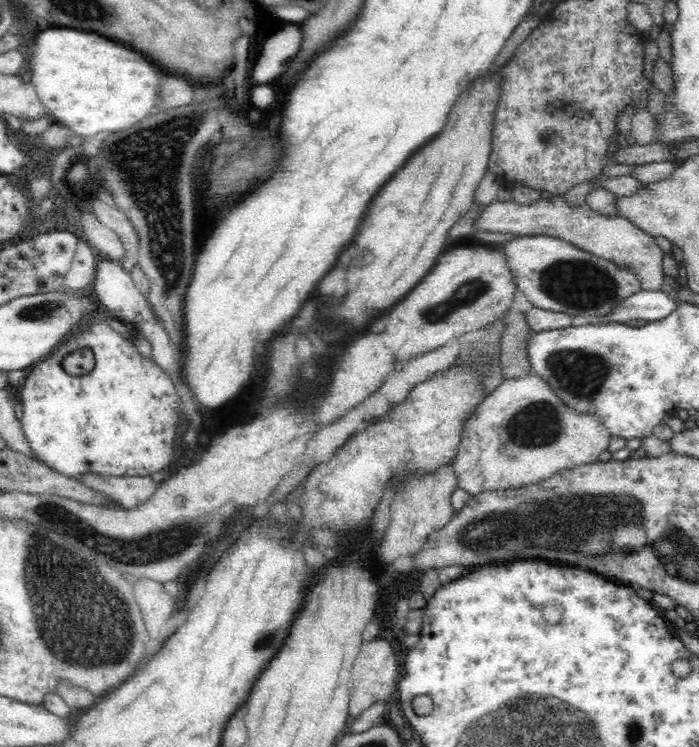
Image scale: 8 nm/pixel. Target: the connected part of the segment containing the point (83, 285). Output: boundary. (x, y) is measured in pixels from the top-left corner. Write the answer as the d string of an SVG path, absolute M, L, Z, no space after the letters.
M84 239L77 242L72 264L67 272L64 288L56 291L77 291L89 289L94 282L97 270L96 256L92 254L88 242Z

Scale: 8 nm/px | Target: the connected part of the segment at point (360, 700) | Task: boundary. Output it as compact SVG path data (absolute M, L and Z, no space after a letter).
M376 639L367 643L363 642L354 661L353 672L350 675L350 718L360 716L375 702L391 701L390 694L396 690L396 670L398 669L394 648L386 640Z

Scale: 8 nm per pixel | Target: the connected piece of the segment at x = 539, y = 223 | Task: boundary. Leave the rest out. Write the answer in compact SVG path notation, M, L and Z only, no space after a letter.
M552 196L554 202L540 200L532 206L518 206L516 202L502 204L492 202L479 212L473 230L481 232L510 233L517 235L557 236L574 247L590 252L597 258L612 262L618 269L632 271L638 277L638 284L644 290L662 290L664 251L658 247L648 232L638 228L632 220L625 216L605 216L589 206L568 208L562 196Z

